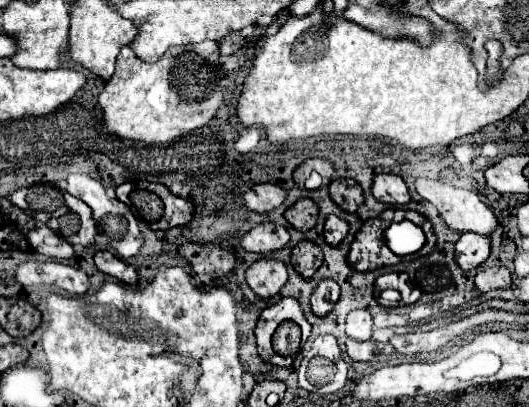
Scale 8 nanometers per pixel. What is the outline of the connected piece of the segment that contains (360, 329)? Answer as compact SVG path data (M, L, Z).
M353 310L347 316L347 336L355 340L369 340L373 330L373 320L367 310Z

